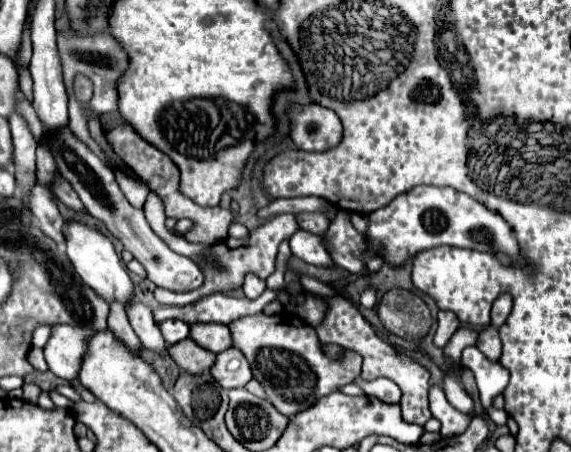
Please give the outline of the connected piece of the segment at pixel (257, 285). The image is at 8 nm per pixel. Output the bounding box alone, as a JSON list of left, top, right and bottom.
[243,273,265,299]

